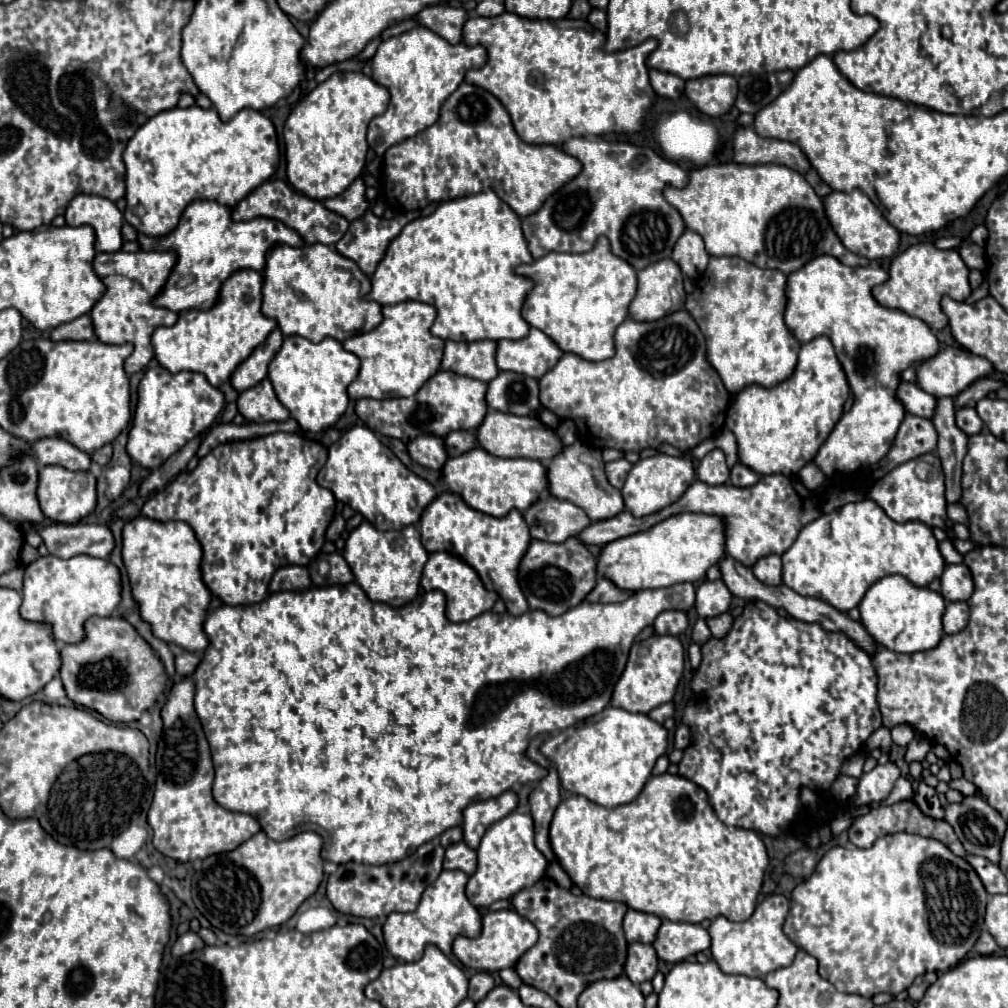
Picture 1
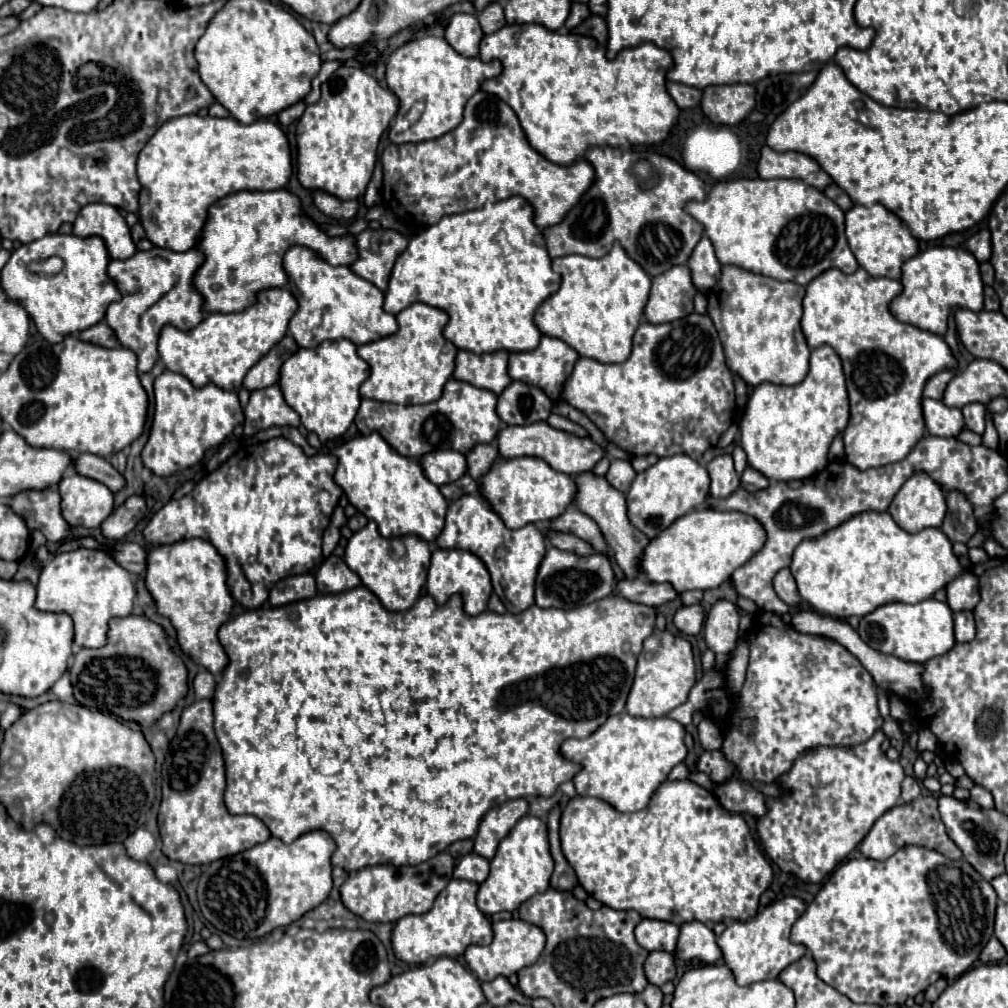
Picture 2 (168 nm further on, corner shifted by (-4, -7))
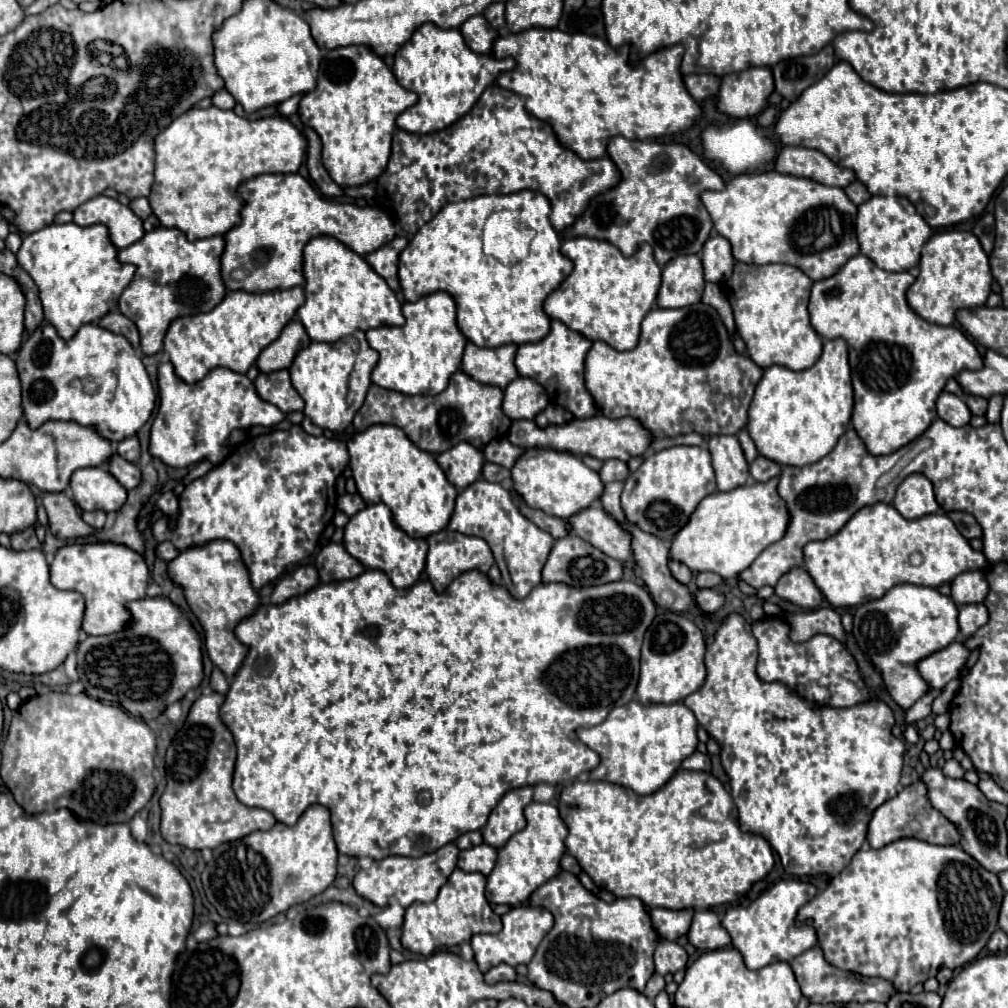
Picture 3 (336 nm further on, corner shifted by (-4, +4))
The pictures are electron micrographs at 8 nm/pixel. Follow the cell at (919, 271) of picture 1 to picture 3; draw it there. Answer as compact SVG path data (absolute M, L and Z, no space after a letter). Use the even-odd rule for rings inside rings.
M951 229L936 232L926 241L920 263L918 277L908 287L908 305L926 321L938 325L952 325L956 311L962 307L980 307L990 295L992 273L988 265L988 255L984 253L980 241L972 233L960 233Z

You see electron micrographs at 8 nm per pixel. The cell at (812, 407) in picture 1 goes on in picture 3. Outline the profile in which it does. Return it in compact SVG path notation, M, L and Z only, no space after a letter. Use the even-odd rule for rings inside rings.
M844 339L824 341L820 359L798 373L784 373L784 367L764 369L748 407L746 429L762 457L790 467L804 467L828 455L836 441L850 429L852 383L848 347Z

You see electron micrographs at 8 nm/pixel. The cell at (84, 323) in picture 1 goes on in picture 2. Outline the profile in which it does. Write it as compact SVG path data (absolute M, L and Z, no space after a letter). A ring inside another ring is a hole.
M102 320L98 324L94 324L92 328L80 332L80 338L86 340L86 342L92 342L92 344L98 344L98 346L104 346L104 348L116 348L120 346L116 334L112 332L112 328Z

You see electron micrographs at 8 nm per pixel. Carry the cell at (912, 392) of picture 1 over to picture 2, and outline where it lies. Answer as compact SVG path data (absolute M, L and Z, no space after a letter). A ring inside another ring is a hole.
M924 398L922 402L922 410L924 410L924 420L926 420L926 428L932 436L958 436L964 428L964 418L962 412L958 408L950 408L940 400L930 400Z

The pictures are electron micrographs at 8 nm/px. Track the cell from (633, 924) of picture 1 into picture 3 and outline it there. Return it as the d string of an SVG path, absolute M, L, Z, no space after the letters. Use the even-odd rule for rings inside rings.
M662 907L650 909L652 927L662 939L668 939L668 941L676 941L678 937L688 933L692 915L694 915L692 909L682 909L682 911L672 911L672 909L662 909Z

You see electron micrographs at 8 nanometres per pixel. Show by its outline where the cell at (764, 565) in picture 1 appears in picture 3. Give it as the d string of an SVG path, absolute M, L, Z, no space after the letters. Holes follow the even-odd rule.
M794 567L778 579L776 595L802 609L816 609L822 603L822 593L802 567Z

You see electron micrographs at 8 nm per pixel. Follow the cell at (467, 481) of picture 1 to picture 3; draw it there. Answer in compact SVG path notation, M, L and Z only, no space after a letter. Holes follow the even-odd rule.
M542 447L526 449L516 459L510 473L512 473L514 493L520 495L528 507L542 509L548 515L554 515L560 519L568 519L580 509L594 505L604 489L600 475L588 469L580 457L574 457L570 453L552 451L552 449L542 449Z

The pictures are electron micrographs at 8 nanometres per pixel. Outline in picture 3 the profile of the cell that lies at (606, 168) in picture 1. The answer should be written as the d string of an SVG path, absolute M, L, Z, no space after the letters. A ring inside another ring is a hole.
M612 137L606 143L606 153L620 171L620 181L612 189L598 193L590 199L584 213L574 225L562 231L562 237L592 237L609 241L620 249L624 256L635 253L638 245L648 243L654 249L656 263L664 267L670 259L686 253L700 253L702 243L712 233L712 221L706 207L700 201L700 193L706 189L720 191L724 181L716 175L696 153L678 143L654 143L654 141L630 141L626 137Z

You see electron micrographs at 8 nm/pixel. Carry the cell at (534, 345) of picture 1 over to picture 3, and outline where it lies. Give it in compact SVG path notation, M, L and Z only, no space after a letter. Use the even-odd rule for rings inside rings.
M552 321L550 333L542 341L518 345L516 369L520 375L526 375L526 377L542 383L542 387L546 387L546 391L554 403L572 411L574 417L586 419L586 417L596 415L596 411L598 411L592 397L588 395L588 391L584 387L584 357L586 357L590 345L592 345L592 341L588 341L584 335L568 329L562 321Z

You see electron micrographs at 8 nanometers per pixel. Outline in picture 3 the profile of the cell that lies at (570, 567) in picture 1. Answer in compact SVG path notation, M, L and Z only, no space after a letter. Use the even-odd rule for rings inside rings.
M576 535L558 539L542 569L542 583L566 583L570 587L594 587L594 585L604 585L618 579L622 579L622 563L604 555L602 551L578 539Z

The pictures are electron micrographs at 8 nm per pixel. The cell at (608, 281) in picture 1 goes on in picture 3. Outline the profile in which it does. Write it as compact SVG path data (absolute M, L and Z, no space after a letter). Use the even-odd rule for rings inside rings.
M576 237L562 243L562 253L574 263L574 269L560 287L546 297L546 315L562 321L590 341L604 341L618 351L634 349L640 335L640 323L654 307L660 287L660 267L654 261L652 247L642 243L636 253L624 257L620 249L608 241Z

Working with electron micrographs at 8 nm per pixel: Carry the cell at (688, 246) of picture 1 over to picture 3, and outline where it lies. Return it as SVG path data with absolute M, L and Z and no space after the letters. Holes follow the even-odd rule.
M712 233L706 239L706 243L700 251L700 259L702 259L706 281L720 283L722 279L730 277L730 271L734 267L734 257L730 251L730 243L724 237L720 237L718 233Z

